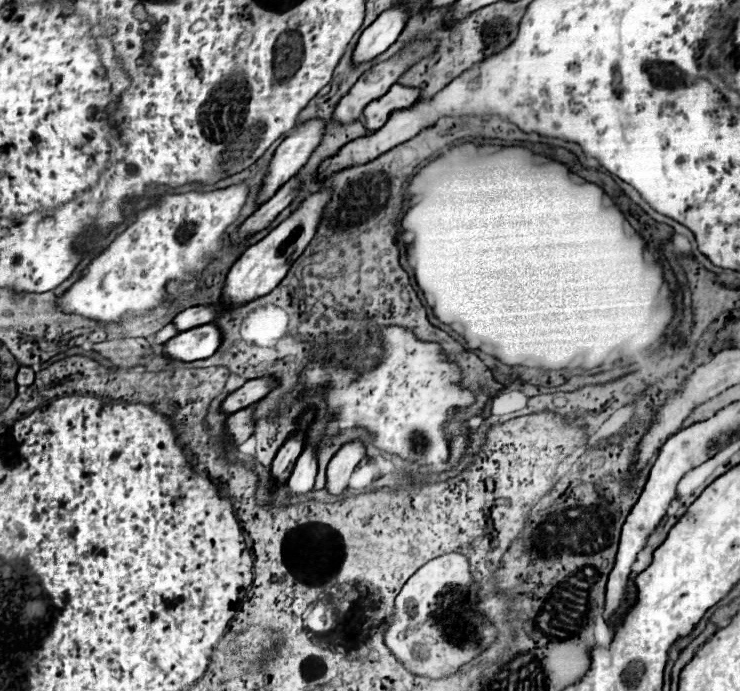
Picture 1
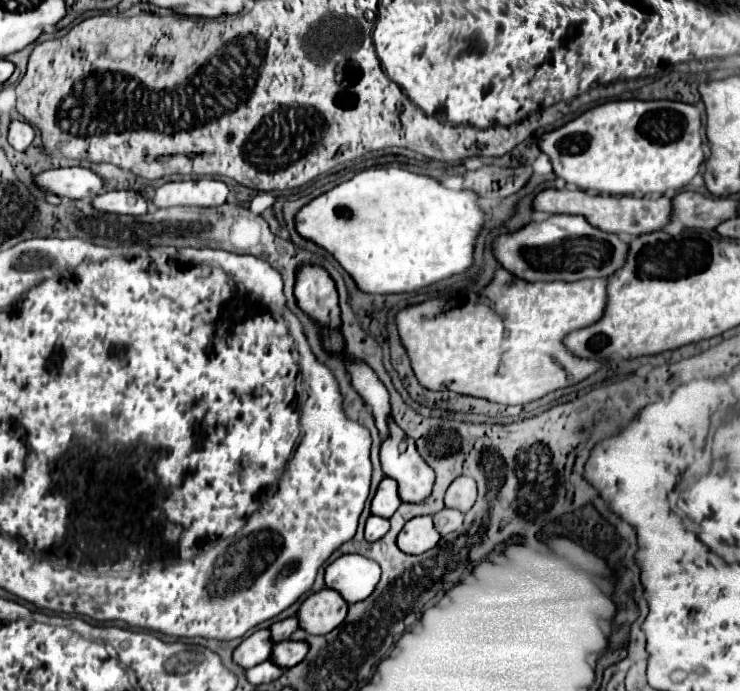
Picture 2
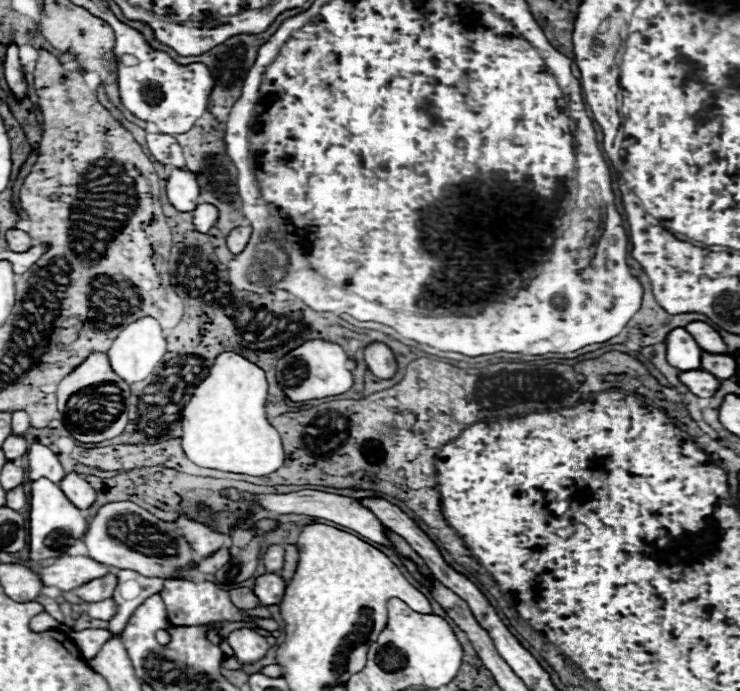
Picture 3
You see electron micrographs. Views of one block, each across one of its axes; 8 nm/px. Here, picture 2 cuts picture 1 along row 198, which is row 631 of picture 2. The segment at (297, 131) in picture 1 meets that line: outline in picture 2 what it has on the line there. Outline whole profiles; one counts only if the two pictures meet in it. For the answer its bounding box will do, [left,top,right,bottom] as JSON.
[232,630,274,668]

